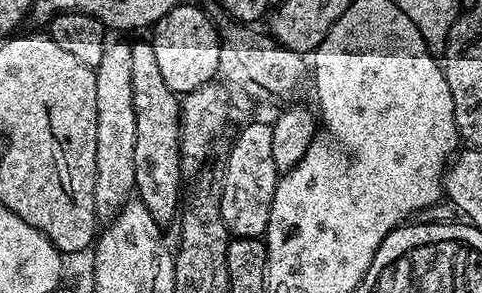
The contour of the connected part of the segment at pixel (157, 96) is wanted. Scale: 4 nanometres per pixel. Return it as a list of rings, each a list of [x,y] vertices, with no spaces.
[[[150,40],[131,45],[133,61],[133,111],[137,123],[137,147],[135,148],[135,187],[138,200],[149,207],[149,215],[160,223],[174,222],[181,209],[179,177],[181,178],[179,154],[180,98],[165,87],[165,79],[157,68],[157,55],[153,55]]]

